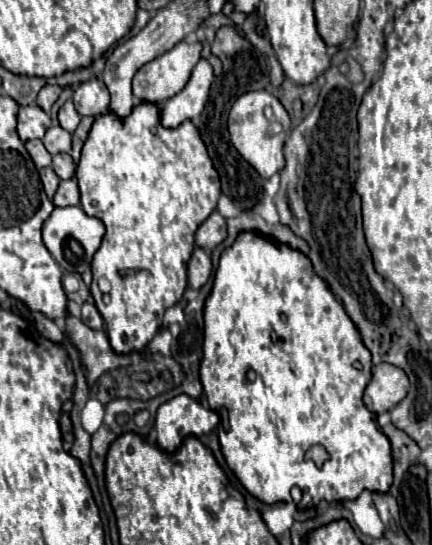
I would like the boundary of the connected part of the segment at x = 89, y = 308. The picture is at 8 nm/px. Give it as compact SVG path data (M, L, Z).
M83 302L83 306L81 306L81 320L89 326L89 328L93 328L93 330L101 330L103 328L103 318L101 318L101 314L99 314L99 310L95 308L95 304L93 302Z

